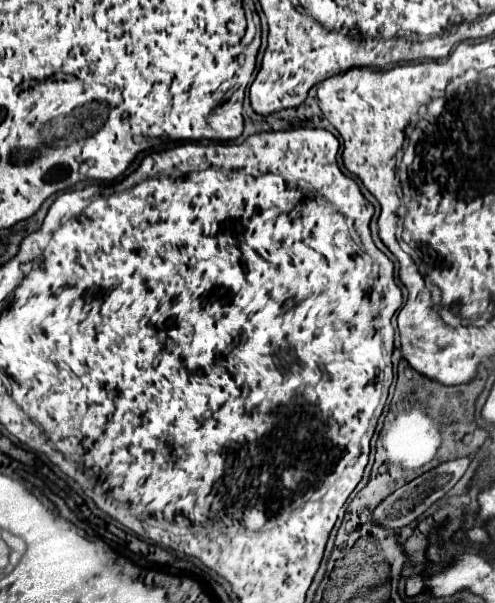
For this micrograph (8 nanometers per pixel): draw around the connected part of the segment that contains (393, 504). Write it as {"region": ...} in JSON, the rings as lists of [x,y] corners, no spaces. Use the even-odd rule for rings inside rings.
{"region":[[[464,456],[464,458],[456,458],[456,460],[450,460],[450,462],[442,462],[440,466],[424,472],[422,476],[418,476],[416,480],[404,484],[402,488],[398,488],[396,492],[392,492],[390,496],[386,496],[378,506],[376,510],[372,512],[372,522],[376,526],[382,526],[384,530],[398,530],[402,526],[408,526],[410,522],[414,522],[424,510],[428,510],[434,502],[438,502],[440,498],[444,498],[448,494],[448,490],[464,476],[464,472],[468,470],[470,466],[470,458]]]}

